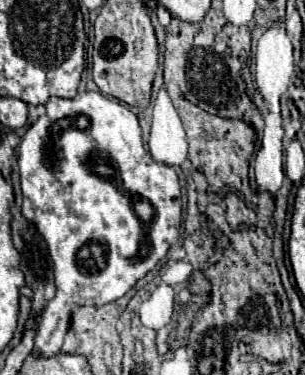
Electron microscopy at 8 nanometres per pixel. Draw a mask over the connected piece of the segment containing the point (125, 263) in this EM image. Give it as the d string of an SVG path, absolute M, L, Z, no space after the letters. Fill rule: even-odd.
M87 91L83 95L77 95L73 99L61 99L51 97L47 101L47 113L33 123L25 137L19 143L19 171L21 171L21 189L23 189L23 217L33 221L39 233L43 235L51 259L55 263L55 285L57 295L47 305L43 315L37 323L35 333L35 345L33 355L39 355L43 359L53 357L61 351L63 337L67 333L67 323L71 309L77 305L77 301L87 301L87 305L105 305L111 301L117 301L123 297L141 277L145 277L169 251L169 247L179 239L179 223L181 223L181 187L177 181L177 173L173 167L155 163L151 155L143 147L141 127L137 117L123 105L117 103L111 97L105 97L95 91ZM77 115L85 115L89 119L89 127L85 131L77 129L75 125L63 127L63 119L71 119ZM91 157L103 157L109 161L115 171L119 173L117 179L103 179L89 171ZM137 193L139 197L147 199L153 207L153 217L149 225L139 219L139 215L133 209L131 195ZM147 243L147 255L145 259L139 259L139 247Z

